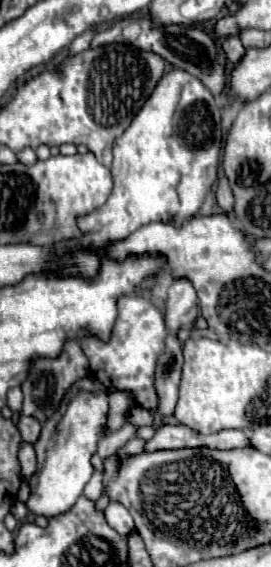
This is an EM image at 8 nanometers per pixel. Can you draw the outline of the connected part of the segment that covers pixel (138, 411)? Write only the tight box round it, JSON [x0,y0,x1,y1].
[127,406,155,428]

